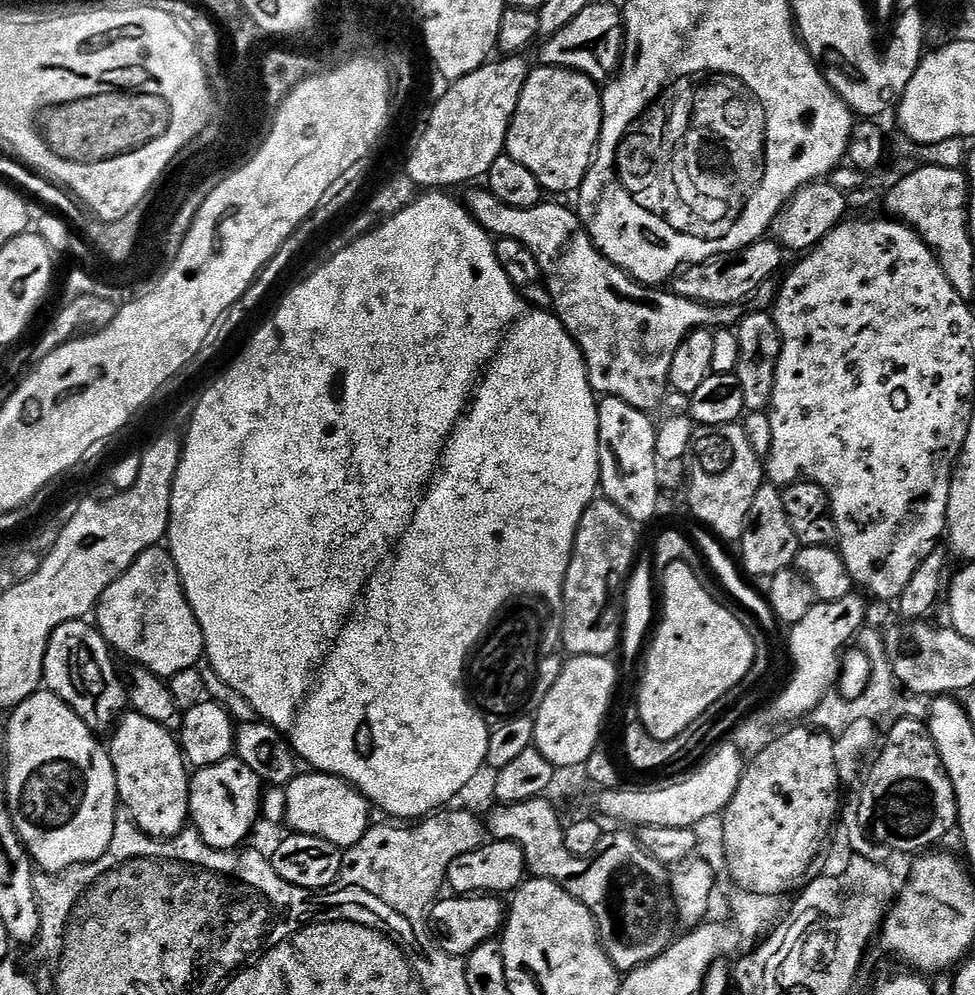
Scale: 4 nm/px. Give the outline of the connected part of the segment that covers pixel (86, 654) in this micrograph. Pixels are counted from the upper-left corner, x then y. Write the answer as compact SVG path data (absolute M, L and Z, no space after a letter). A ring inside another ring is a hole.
M87 619L71 620L58 626L58 630L52 632L46 650L43 687L62 698L62 702L71 706L74 714L86 722L88 729L97 734L111 733L129 707L128 691L124 689L118 664L116 668L112 659L114 653L100 629Z

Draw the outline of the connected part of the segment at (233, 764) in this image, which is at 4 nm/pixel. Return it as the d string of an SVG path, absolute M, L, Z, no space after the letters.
M229 758L214 766L195 769L190 780L190 806L188 815L195 831L219 852L239 849L252 832L260 816L262 781L246 762Z

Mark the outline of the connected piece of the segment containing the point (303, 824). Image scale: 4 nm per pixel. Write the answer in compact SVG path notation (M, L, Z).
M315 770L297 774L286 788L287 827L301 836L326 838L342 850L347 850L362 842L370 827L368 799L353 784L347 784L337 776L327 776Z

